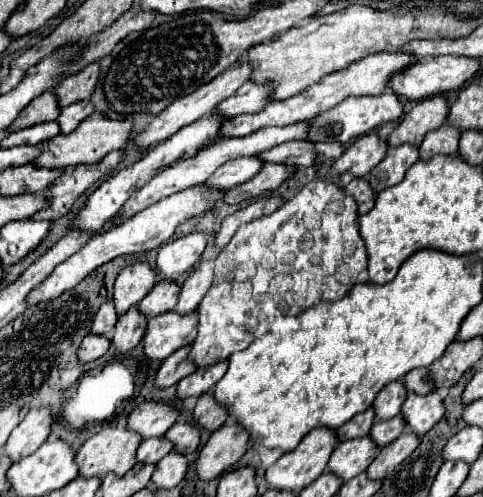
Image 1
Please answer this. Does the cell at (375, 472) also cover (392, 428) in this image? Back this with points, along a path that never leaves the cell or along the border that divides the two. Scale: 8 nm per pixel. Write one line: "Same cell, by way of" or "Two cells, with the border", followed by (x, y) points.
Two cells, with the border (380, 448), (384, 447), (385, 445), (390, 445), (393, 441), (396, 441), (406, 430), (408, 430)

